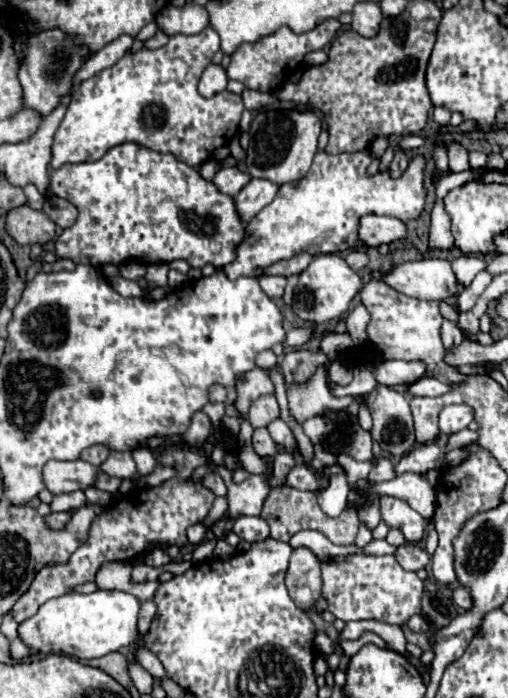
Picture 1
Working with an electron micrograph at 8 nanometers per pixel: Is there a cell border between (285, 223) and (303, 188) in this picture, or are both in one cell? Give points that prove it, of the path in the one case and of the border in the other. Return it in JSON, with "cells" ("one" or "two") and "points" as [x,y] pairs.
{"cells":"one","points":[[299,206]]}

